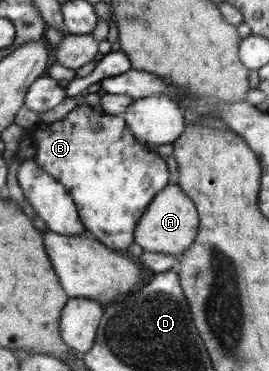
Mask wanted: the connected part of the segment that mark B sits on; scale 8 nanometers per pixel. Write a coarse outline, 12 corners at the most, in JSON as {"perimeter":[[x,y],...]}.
{"perimeter":[[88,104],[30,131],[34,159],[116,251],[168,185],[126,120]]}

